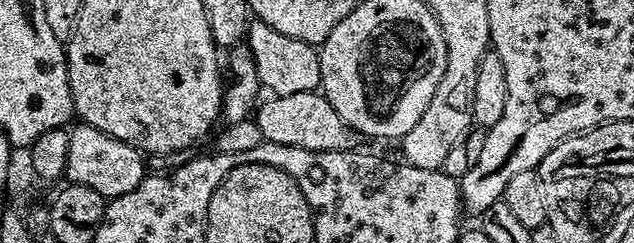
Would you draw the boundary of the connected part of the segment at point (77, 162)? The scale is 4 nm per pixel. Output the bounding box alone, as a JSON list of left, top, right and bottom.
[66,124,145,200]

